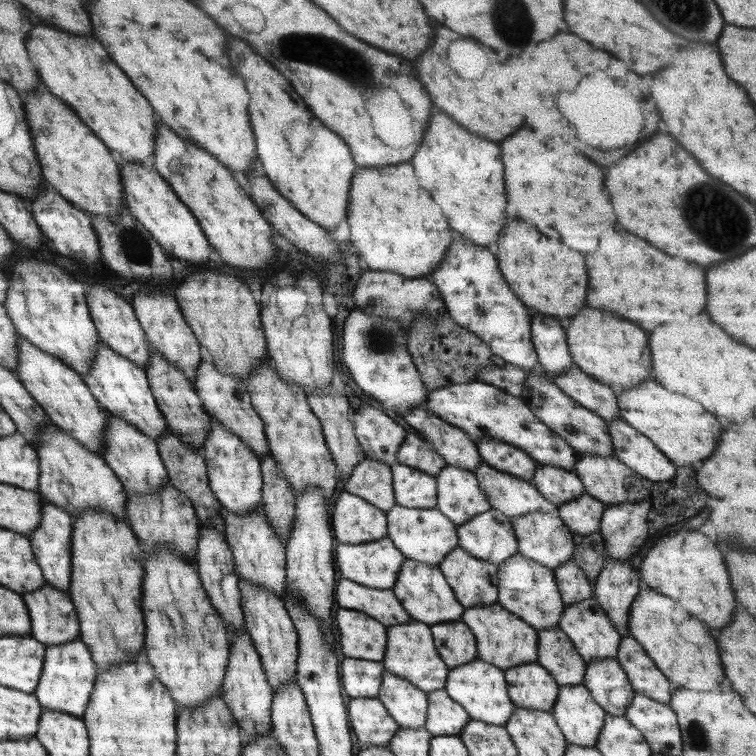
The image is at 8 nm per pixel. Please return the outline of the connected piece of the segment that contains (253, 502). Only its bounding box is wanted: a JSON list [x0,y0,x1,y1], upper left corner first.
[202,418,262,515]

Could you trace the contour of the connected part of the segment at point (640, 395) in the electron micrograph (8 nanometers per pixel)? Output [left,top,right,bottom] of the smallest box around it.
[616,382,721,466]

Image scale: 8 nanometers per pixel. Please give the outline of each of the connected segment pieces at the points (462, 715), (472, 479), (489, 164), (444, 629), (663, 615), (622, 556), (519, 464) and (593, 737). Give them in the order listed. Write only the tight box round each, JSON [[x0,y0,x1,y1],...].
[[424,690,470,736],[436,465,490,525],[409,111,507,246],[429,621,477,670],[627,592,723,692],[598,501,648,562],[475,438,536,483],[550,685,606,746]]

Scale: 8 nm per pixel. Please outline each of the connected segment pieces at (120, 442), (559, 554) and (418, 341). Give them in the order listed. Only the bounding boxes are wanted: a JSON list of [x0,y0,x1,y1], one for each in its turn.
[[101,414,168,495],[509,513,573,570],[405,314,491,391]]

